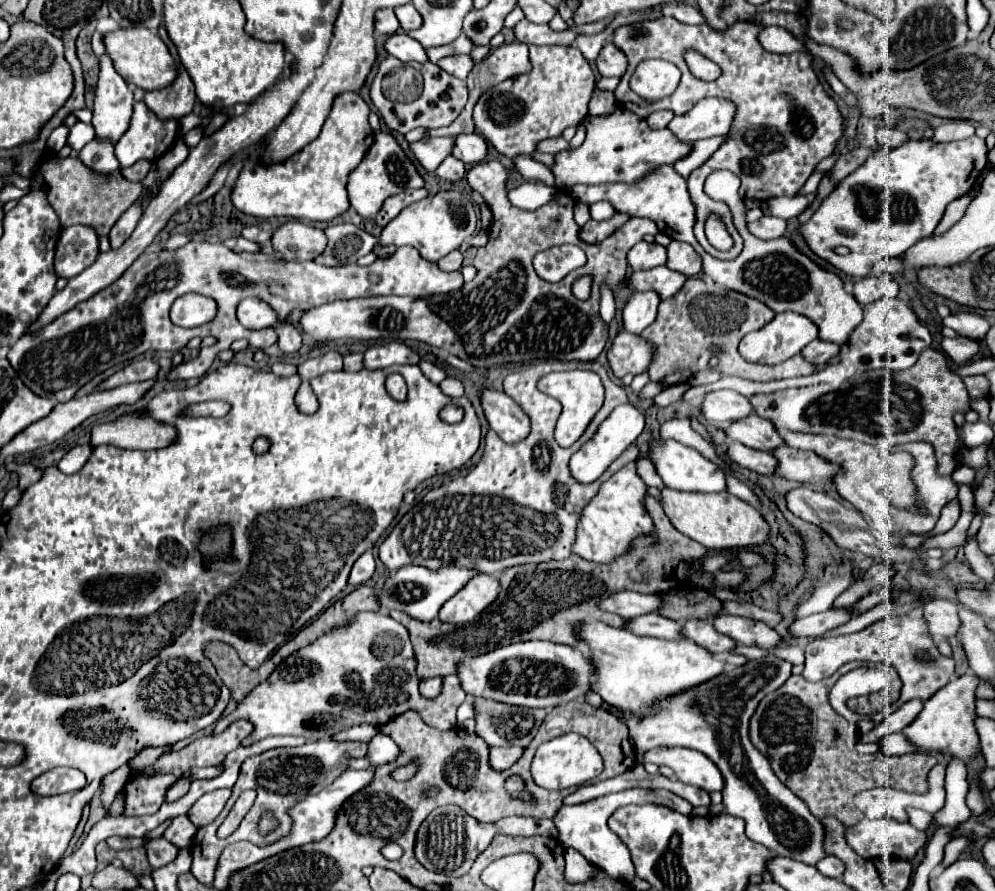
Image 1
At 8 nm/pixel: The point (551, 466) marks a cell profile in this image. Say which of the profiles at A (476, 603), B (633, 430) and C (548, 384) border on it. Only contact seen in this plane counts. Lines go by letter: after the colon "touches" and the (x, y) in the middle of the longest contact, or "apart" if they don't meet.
A: touches (490, 574)
B: touches (587, 441)
C: touches (560, 402)

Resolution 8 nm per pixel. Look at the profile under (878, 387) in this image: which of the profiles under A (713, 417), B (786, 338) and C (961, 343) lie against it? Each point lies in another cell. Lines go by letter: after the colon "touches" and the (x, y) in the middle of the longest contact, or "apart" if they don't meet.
A: touches (752, 405)
B: apart
C: touches (943, 352)

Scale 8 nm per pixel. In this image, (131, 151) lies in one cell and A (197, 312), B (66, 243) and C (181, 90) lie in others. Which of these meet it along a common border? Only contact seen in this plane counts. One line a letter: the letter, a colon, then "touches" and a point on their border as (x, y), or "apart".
A: apart
B: apart
C: touches (155, 115)

